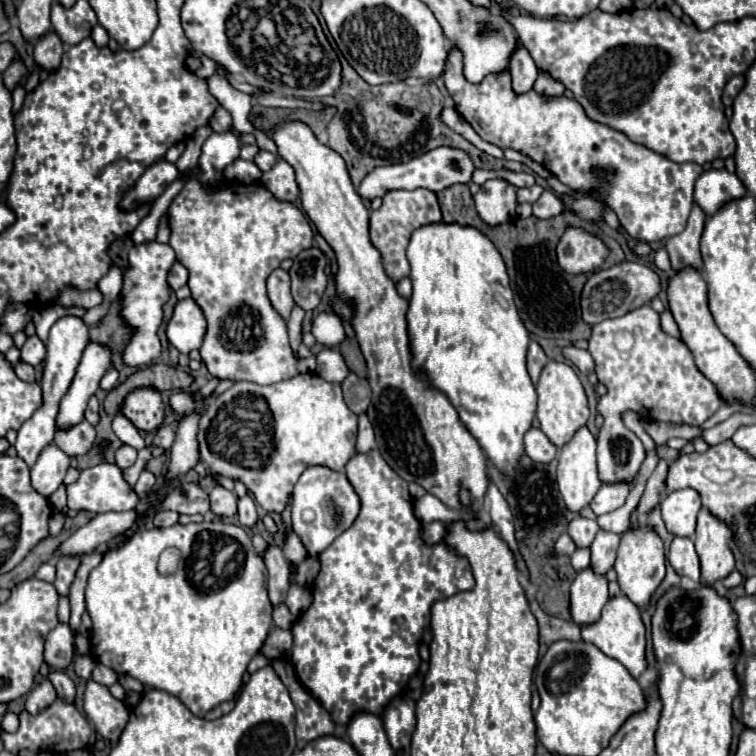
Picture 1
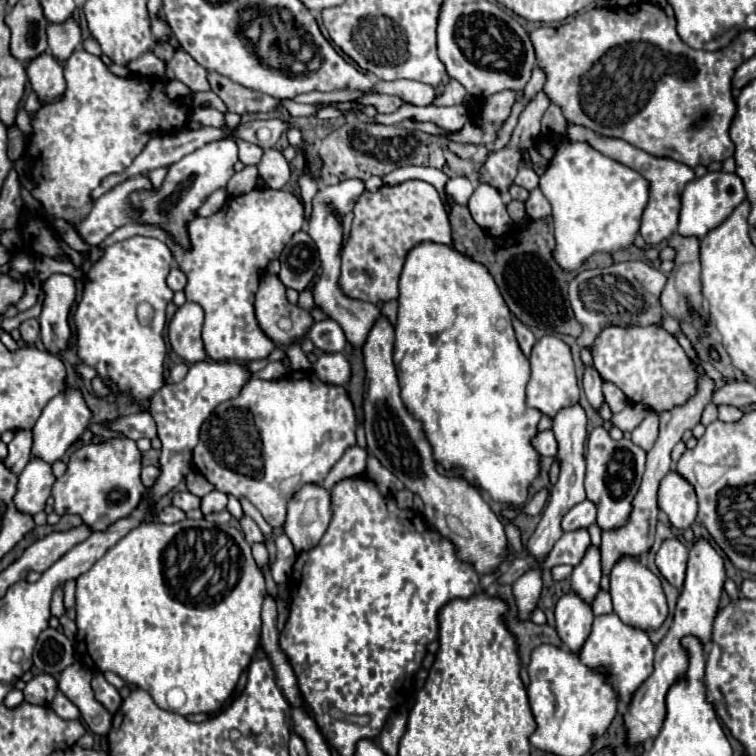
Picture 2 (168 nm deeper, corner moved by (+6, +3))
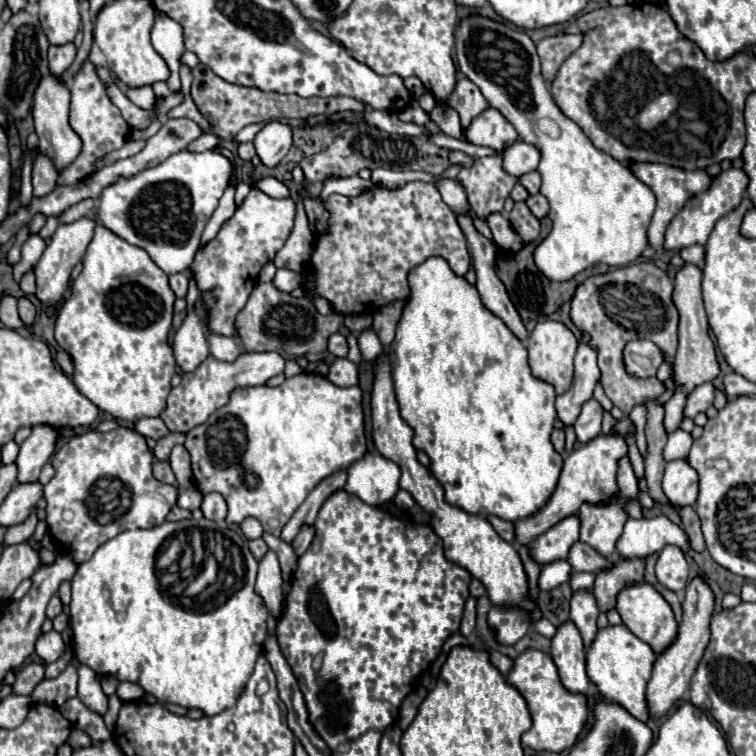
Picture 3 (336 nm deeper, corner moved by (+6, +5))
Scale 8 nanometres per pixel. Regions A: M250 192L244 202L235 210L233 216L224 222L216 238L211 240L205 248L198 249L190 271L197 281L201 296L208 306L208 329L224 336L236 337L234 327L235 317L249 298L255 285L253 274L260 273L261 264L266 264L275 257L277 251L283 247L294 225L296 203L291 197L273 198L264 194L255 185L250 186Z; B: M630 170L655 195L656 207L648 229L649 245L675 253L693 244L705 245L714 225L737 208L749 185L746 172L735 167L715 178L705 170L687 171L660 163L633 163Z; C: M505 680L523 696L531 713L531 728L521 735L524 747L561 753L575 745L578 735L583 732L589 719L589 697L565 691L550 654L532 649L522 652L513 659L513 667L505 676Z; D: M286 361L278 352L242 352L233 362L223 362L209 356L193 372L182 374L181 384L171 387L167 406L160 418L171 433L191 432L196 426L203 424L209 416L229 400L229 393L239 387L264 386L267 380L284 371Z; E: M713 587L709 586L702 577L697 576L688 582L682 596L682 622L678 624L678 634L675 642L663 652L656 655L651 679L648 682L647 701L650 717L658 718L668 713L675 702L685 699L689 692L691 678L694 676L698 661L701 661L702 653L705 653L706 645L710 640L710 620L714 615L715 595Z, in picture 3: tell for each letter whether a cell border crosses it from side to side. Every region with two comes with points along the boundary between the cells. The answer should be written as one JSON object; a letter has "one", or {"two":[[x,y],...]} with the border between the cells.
{"A":"one","B":{"two":[[714,178],[707,189],[693,195],[672,218],[664,231],[661,247]]},"C":"one","D":"one","E":"one"}

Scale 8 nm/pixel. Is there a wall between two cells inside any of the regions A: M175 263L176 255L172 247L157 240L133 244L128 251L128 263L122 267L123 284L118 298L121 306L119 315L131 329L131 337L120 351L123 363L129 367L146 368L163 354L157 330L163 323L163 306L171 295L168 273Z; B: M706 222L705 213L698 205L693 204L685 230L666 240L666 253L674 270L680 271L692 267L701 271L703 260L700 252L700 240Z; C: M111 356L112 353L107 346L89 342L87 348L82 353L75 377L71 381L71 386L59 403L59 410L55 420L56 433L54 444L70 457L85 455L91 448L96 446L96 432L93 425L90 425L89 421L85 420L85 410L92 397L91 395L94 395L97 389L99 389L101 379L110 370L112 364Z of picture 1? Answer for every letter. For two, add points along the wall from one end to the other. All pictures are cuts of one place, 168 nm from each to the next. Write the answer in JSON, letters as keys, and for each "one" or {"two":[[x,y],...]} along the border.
{"A":"one","B":"one","C":{"two":[[84,420],[69,428],[56,430]]}}

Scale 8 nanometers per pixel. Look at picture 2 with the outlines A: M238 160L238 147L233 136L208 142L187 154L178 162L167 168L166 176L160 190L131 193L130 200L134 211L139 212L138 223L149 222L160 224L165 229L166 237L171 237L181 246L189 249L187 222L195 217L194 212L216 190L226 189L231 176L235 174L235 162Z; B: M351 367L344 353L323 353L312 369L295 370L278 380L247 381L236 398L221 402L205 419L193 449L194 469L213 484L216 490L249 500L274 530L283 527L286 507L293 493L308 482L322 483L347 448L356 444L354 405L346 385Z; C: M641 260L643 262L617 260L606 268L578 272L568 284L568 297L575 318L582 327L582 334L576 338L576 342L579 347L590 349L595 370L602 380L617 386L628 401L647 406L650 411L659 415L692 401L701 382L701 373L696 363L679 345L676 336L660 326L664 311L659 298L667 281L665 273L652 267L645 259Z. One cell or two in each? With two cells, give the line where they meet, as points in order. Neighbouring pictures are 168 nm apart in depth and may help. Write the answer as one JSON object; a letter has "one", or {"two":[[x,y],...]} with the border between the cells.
{"A":"one","B":{"two":[[312,369],[322,381],[342,384],[344,386]]},"C":{"two":[[659,325],[656,323],[648,325],[606,325],[594,338],[590,349]]}}

